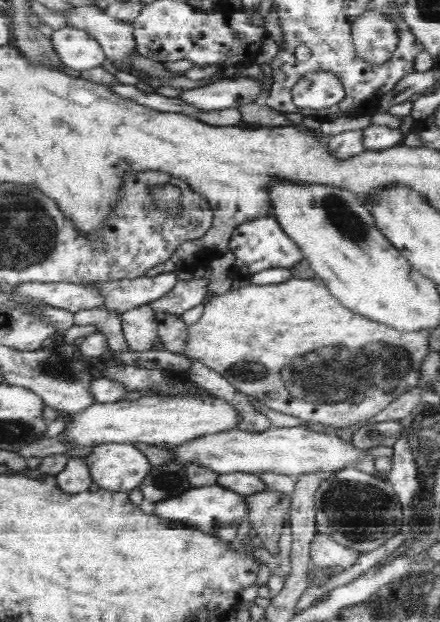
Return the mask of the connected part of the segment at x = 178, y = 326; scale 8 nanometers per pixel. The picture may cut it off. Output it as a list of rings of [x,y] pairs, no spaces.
[[[157,311],[158,320],[157,337],[163,343],[165,350],[182,354],[186,345],[186,324],[177,314],[166,311]]]

